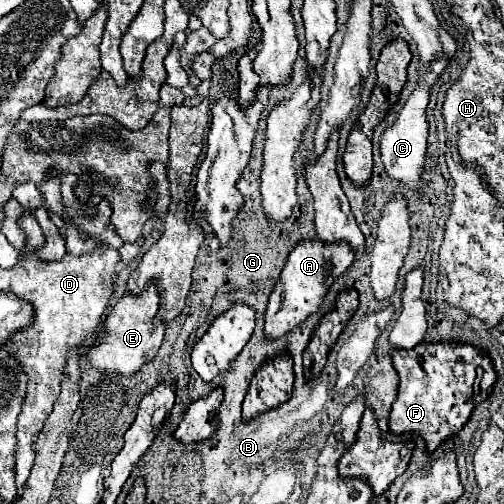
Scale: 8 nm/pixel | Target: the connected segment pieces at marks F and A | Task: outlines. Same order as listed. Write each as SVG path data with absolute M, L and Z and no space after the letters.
M422 342L412 350L396 350L392 358L396 372L400 374L400 388L390 412L390 432L420 436L426 442L426 452L432 454L442 442L460 432L472 416L476 408L474 382L478 376L478 368L484 368L486 376L492 370L492 362L486 352L480 352L466 344L448 342Z
M320 240L300 242L292 254L288 256L288 264L284 266L278 284L274 286L268 308L264 314L264 336L268 340L278 340L292 330L302 328L308 316L320 310L322 300L328 292L328 282L334 282L340 274L346 272L346 266L352 264L352 250L348 244L322 244Z

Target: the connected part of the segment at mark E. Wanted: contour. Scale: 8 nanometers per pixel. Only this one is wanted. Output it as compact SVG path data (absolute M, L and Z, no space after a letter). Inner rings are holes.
M148 286L140 296L126 294L104 320L104 332L100 334L100 342L94 344L88 352L90 366L100 372L113 371L122 376L136 374L146 362L150 362L156 356L162 344L164 324L154 322L156 312L158 312L156 286Z

